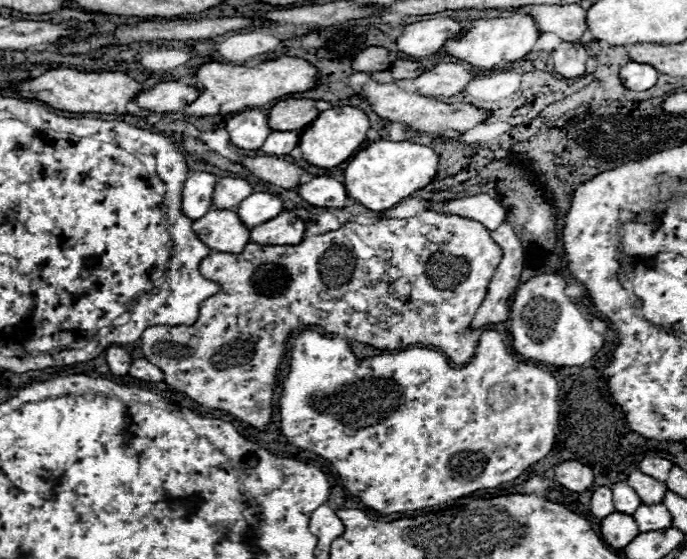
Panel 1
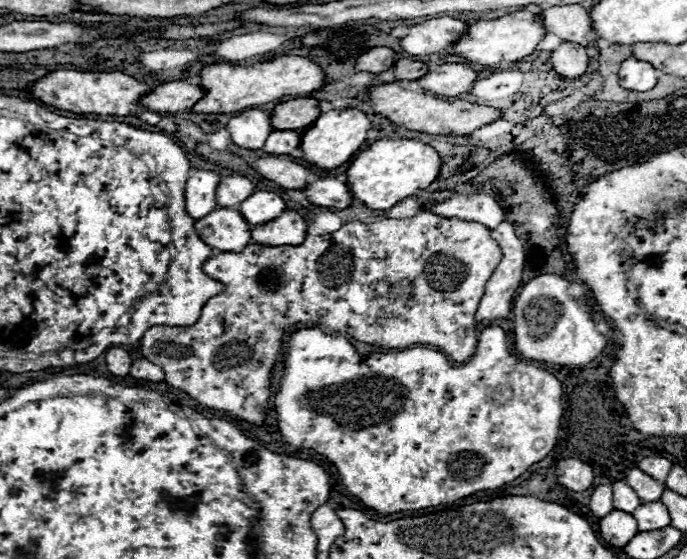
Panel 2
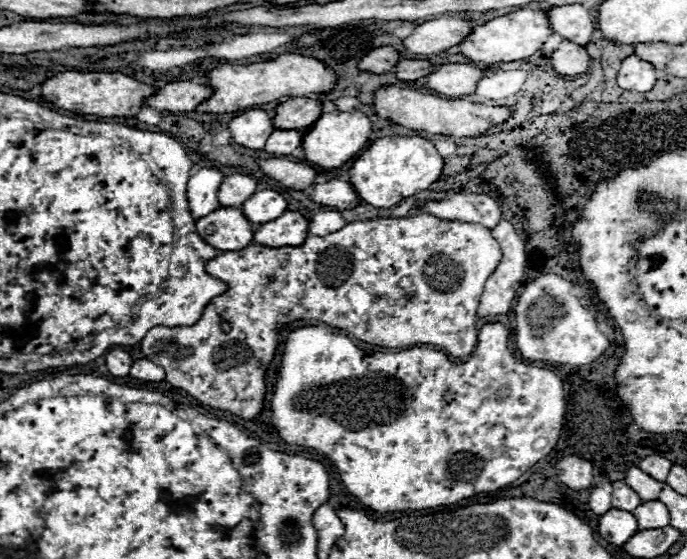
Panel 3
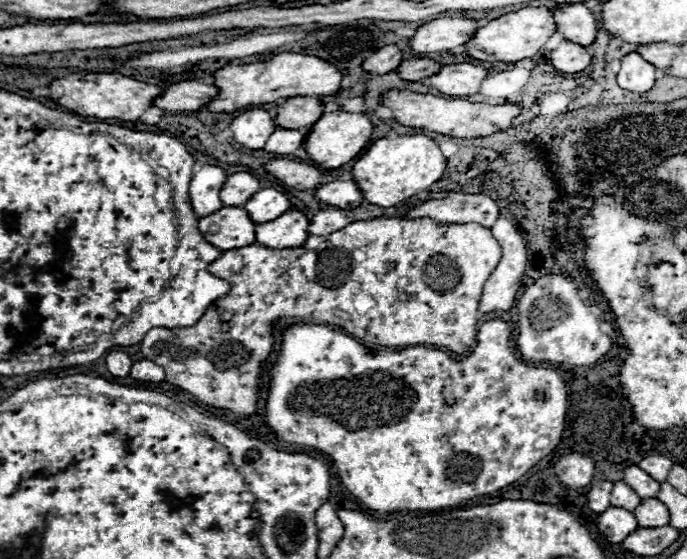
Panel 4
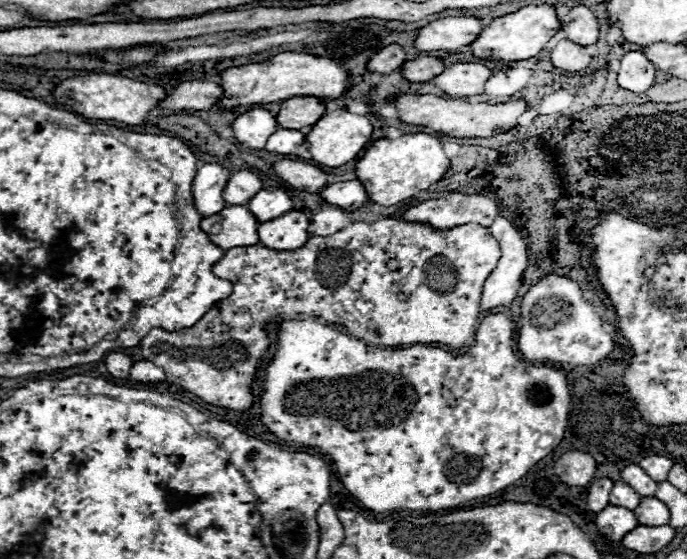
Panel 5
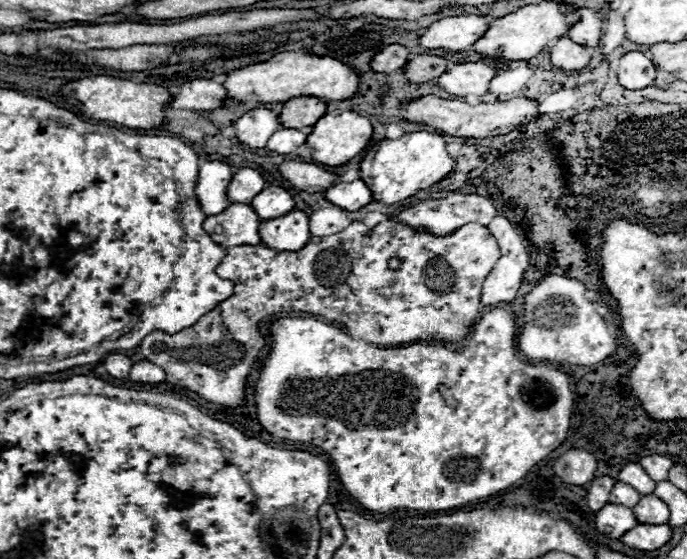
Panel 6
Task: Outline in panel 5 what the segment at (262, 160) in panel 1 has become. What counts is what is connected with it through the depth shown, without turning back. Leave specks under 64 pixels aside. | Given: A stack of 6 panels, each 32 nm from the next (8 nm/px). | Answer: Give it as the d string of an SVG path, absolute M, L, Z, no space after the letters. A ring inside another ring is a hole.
M280 160L272 164L272 170L292 188L296 190L306 190L306 192L318 192L322 186L328 184L328 176L304 162L292 162L292 160Z

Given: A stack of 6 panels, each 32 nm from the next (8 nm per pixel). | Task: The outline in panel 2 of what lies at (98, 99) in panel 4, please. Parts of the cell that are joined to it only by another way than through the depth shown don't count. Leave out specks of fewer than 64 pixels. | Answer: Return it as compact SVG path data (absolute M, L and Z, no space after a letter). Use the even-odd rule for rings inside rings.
M54 70L44 78L36 80L26 88L34 98L58 108L76 114L118 114L128 116L130 104L138 104L140 96L150 92L150 88L128 74L122 72L78 72L78 70Z

